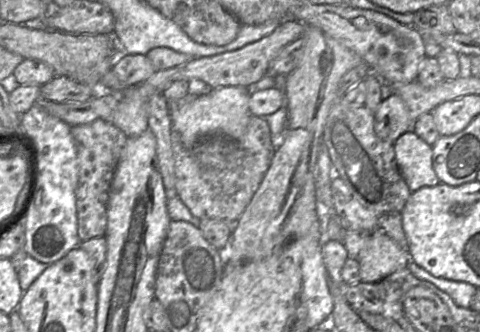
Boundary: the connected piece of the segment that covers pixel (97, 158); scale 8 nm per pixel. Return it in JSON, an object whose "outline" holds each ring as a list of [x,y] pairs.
{"outline":[[[102,119],[71,126],[78,153],[78,184],[76,209],[78,235],[81,241],[105,236],[107,228],[107,203],[115,168],[125,147],[127,137],[111,121]]]}

